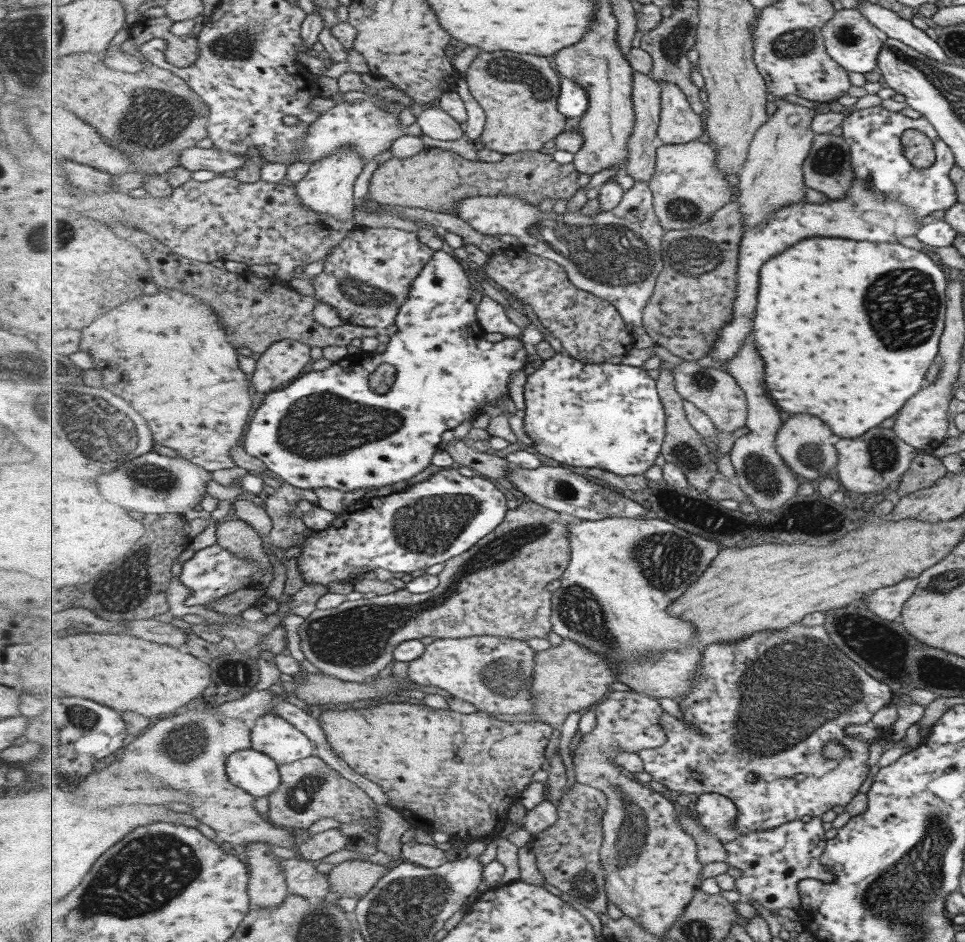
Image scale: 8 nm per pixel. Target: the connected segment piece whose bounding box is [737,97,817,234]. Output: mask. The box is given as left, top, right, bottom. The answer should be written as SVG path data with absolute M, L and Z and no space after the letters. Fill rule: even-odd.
M784 97L775 99L778 107L770 116L769 122L754 135L748 150L748 160L739 174L740 194L737 202L741 204L741 211L746 216L745 234L764 224L779 208L803 202L805 198L807 186L804 164L817 135L809 124L816 113L801 104L791 104ZM793 116L800 117L796 124L791 124Z

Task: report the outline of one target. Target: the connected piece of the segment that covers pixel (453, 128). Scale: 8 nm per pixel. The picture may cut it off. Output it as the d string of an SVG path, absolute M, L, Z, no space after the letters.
M436 105L423 107L415 122L423 136L431 136L435 140L459 140L466 134L464 126Z

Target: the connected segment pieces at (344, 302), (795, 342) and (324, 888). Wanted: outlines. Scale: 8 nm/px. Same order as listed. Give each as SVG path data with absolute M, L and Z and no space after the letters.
M359 228L353 231L343 243L336 246L331 255L323 262L324 269L311 280L315 288L315 296L325 304L337 309L345 323L362 327L371 327L384 331L387 326L395 325L397 315L405 301L409 299L413 281L428 267L436 256L436 251L419 240L416 232L397 230L397 228Z
M809 238L801 244L789 248L781 256L775 256L768 261L761 272L760 302L757 304L754 318L755 340L757 352L765 360L765 384L769 384L769 392L773 392L773 400L781 404L781 410L787 414L811 414L817 416L827 428L833 432L833 438L856 439L857 436L871 431L885 418L893 416L909 396L917 393L925 384L925 372L931 366L933 357L938 352L938 341L943 330L944 312L946 308L945 288L949 274L944 268L936 266L923 252L908 248L900 243L873 244L873 242L855 242L855 240L841 240L841 238Z
M297 857L281 860L291 893L320 900L331 889L329 873L317 872L317 863Z

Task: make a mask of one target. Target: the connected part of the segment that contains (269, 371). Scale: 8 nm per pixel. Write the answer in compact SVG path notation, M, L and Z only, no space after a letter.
M292 339L280 340L258 358L255 372L251 375L253 386L257 392L278 391L302 376L309 362L309 345Z

